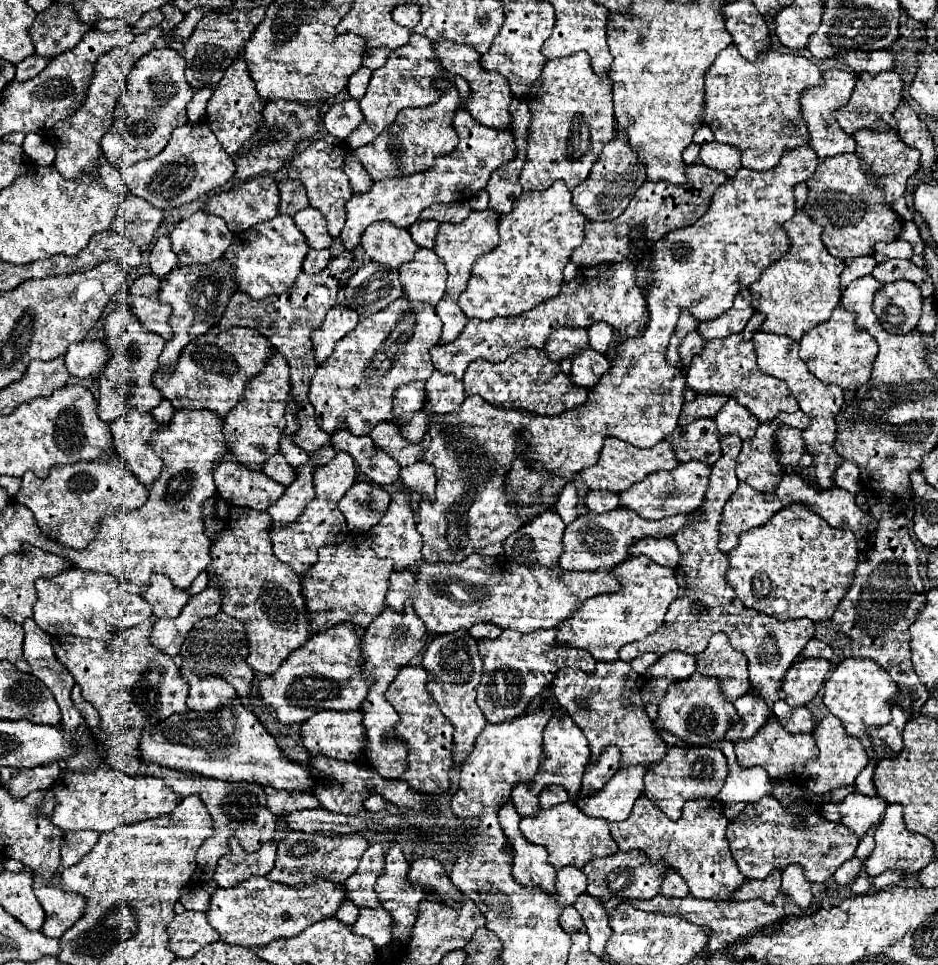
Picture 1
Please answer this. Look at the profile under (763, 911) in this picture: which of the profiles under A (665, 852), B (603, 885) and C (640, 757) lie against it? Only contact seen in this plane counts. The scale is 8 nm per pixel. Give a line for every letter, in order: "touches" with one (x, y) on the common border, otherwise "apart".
A: touches (709, 898)
B: touches (645, 899)
C: apart

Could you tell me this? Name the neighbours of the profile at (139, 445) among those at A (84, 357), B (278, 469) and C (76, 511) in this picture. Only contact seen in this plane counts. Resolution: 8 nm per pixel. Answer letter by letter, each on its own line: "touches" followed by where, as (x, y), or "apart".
A: apart
B: apart
C: touches (131, 470)

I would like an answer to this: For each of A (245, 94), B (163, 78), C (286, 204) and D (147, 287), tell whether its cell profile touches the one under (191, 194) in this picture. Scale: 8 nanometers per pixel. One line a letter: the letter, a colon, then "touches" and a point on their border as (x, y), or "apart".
A: touches (218, 139)
B: touches (159, 152)
C: apart
D: apart

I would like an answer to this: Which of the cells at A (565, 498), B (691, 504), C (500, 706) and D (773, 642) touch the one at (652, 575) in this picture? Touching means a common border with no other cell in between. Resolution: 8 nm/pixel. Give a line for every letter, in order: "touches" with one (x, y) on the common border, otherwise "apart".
A: apart
B: apart
C: touches (575, 647)
D: touches (663, 617)

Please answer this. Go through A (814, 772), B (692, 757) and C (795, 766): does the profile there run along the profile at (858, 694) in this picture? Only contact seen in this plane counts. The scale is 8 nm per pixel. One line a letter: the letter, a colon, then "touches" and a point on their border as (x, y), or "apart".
A: touches (851, 734)
B: apart
C: apart

